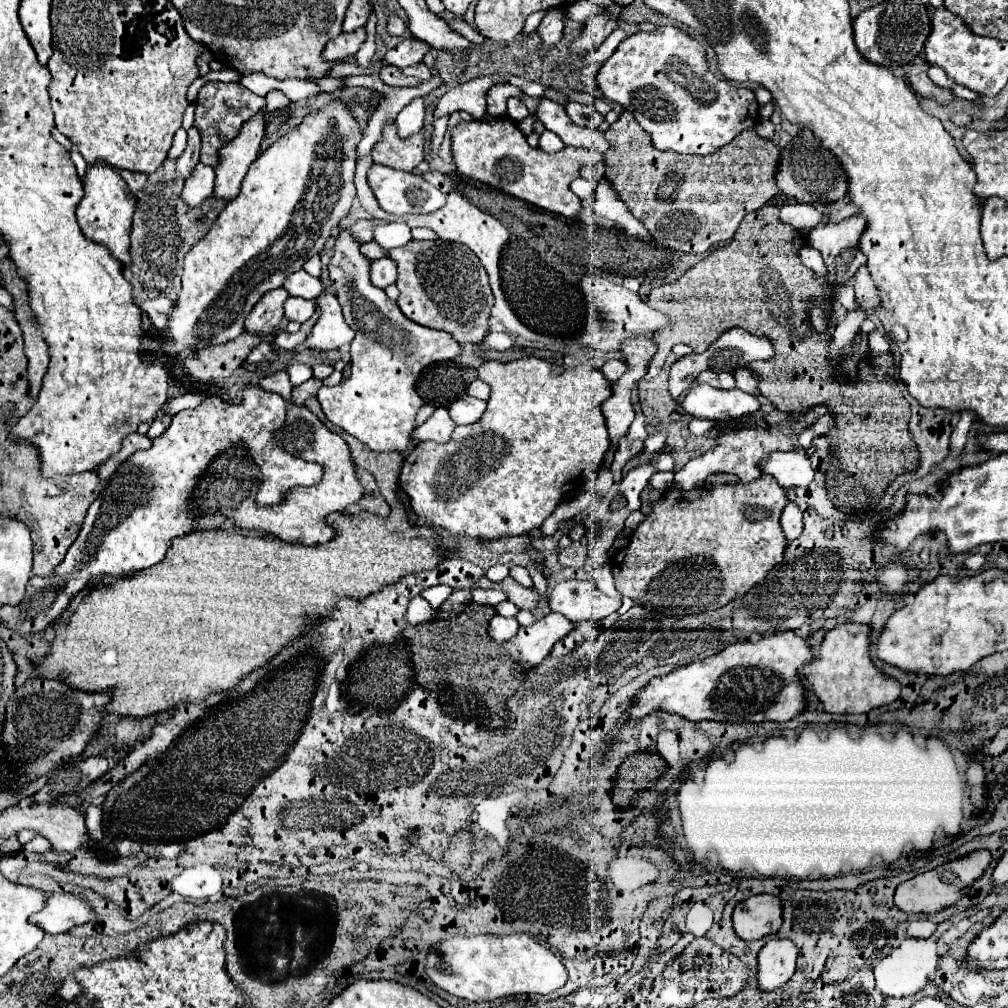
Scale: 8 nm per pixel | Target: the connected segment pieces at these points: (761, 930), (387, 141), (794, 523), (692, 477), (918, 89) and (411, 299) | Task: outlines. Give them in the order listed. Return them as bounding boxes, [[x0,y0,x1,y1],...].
[[732,894,780,940],[372,126,424,170],[780,502,802,542],[674,428,796,490],[904,56,956,106],[388,240,494,344]]

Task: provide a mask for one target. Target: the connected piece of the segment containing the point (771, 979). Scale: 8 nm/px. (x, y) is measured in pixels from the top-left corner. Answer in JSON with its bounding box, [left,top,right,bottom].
[758,938,798,990]

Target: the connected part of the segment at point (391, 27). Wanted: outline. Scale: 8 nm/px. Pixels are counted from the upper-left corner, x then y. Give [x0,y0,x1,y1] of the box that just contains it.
[386,14,408,36]

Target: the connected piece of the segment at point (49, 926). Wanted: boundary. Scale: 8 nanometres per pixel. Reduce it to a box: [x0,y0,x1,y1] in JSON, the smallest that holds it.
[30,892,96,934]

